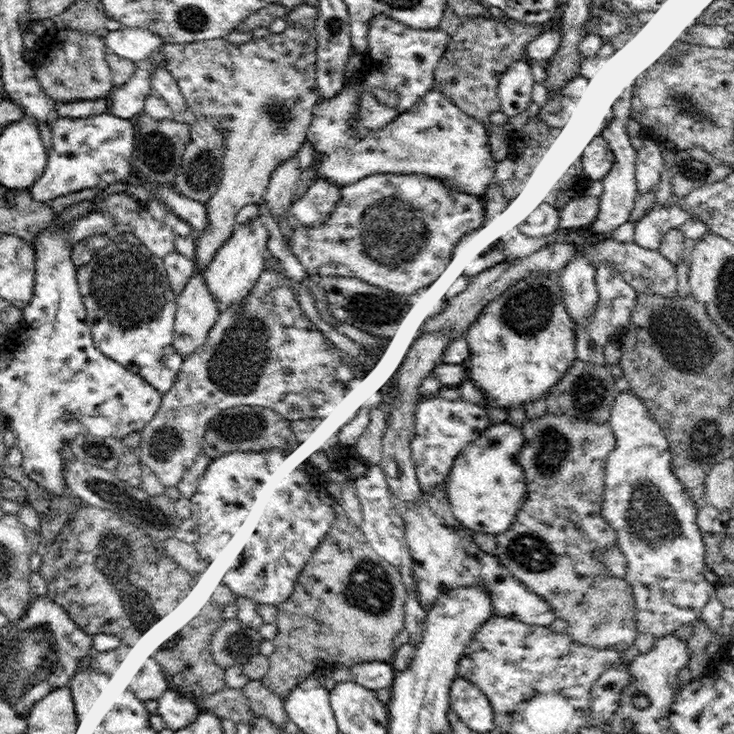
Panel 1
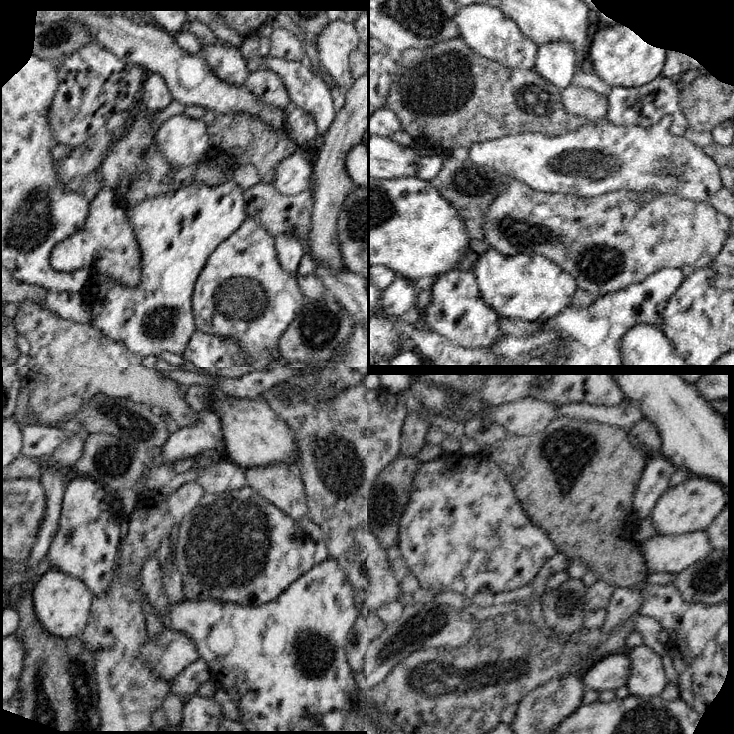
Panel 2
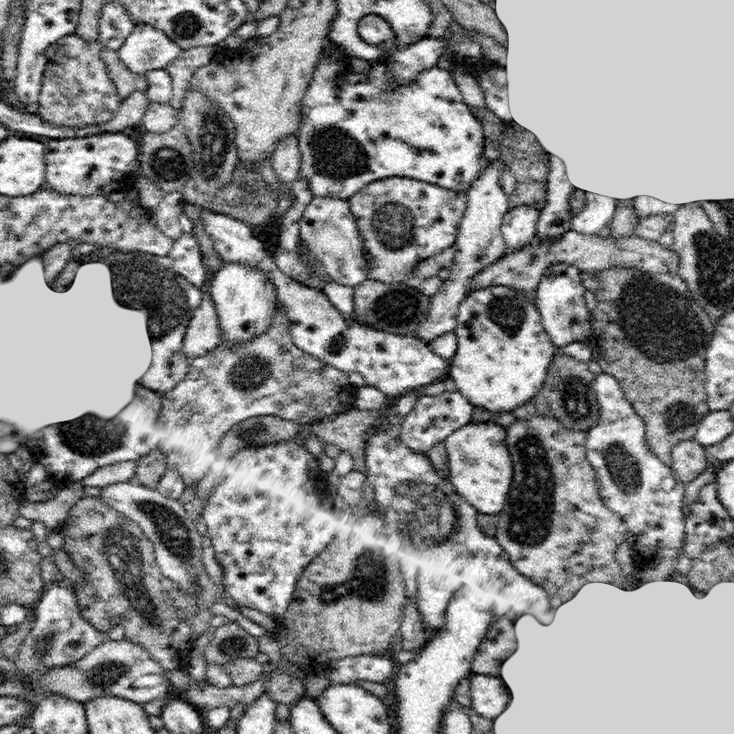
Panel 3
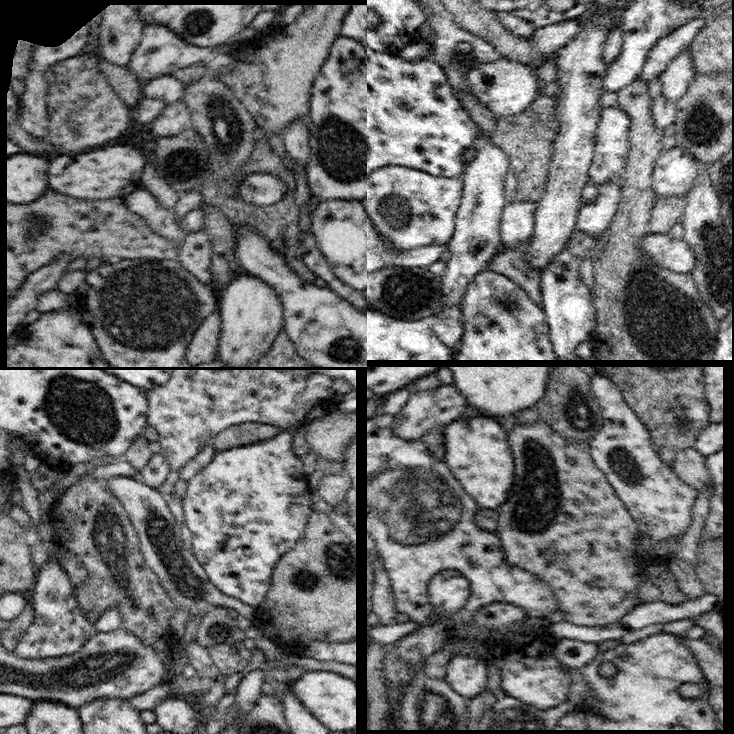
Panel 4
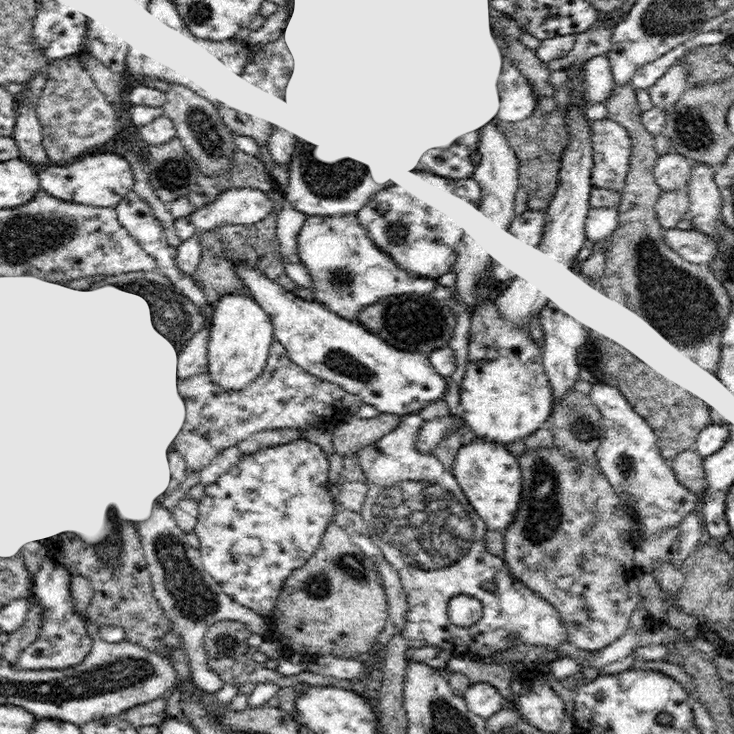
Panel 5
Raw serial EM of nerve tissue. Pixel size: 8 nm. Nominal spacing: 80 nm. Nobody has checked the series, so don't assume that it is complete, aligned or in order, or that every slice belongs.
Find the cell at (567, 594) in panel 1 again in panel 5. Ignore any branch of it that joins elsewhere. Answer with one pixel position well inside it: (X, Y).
(572, 543)

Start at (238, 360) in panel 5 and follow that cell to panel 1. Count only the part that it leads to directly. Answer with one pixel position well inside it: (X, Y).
(233, 272)

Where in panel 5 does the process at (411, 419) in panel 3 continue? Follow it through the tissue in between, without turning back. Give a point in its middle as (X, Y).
(433, 431)

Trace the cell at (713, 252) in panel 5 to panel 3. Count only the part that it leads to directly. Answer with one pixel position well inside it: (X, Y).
(521, 270)

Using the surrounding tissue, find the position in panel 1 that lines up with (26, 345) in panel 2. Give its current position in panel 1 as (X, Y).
(276, 29)

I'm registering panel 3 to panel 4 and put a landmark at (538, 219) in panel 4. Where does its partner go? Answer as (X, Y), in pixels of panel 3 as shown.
(536, 229)

